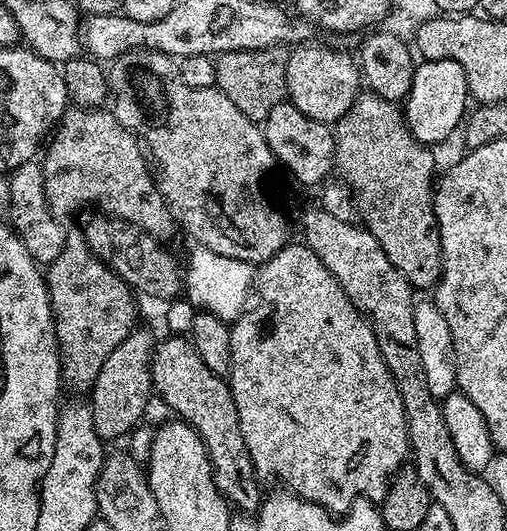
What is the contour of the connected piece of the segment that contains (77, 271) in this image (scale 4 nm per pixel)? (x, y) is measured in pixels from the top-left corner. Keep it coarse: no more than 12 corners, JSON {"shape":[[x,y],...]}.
{"shape":[[67,231],[46,268],[63,378],[90,389],[136,296]]}

